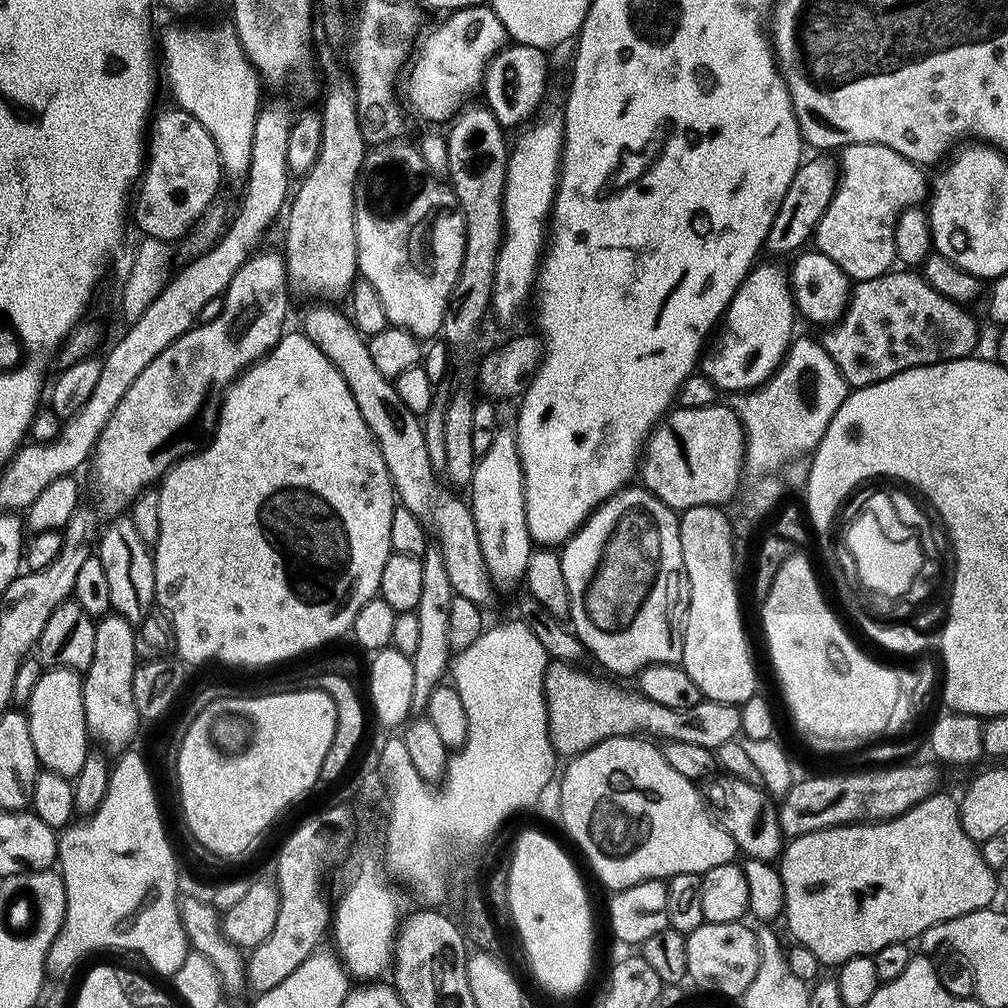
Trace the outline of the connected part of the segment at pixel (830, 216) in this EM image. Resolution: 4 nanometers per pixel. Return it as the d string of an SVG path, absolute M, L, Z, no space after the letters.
M849 144L839 153L838 159L838 183L836 186L836 193L832 196L830 206L826 210L826 214L822 214L822 218L818 222L814 233L814 244L819 252L826 254L830 258L834 258L834 262L838 262L840 269L848 275L853 281L859 282L861 280L869 280L870 278L878 278L883 276L885 272L889 271L897 263L895 252L895 224L899 220L899 216L908 208L915 208L921 203L920 199L925 199L926 188L924 192L924 176L921 165L913 164L911 160L907 160L902 154L898 154L890 146L882 146L881 144Z

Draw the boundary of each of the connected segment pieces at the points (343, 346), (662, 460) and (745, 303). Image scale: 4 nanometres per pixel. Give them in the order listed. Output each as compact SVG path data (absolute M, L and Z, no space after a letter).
M336 306L316 307L320 308L312 308L304 316L304 336L310 338L310 342L314 342L314 346L326 354L326 358L330 358L338 374L342 374L346 386L350 386L350 394L354 394L354 402L358 402L358 411L370 434L378 442L378 450L382 450L382 458L392 479L397 501L406 510L410 510L418 522L422 522L431 543L440 547L438 559L445 563L447 577L450 578L455 595L470 598L470 602L484 606L494 593L494 585L484 566L472 510L465 501L463 504L452 493L455 491L451 487L436 481L432 456L428 453L430 441L425 425L414 413L406 410L406 406L402 406L402 398L398 398L395 383L375 369L367 339L356 328L351 315L347 311L339 312Z
M715 402L704 408L686 409L673 407L666 418L652 429L642 452L643 487L653 492L666 506L677 510L694 506L724 506L735 497L744 462L744 425L735 407L727 408Z
M776 264L755 265L748 272L747 278L740 284L740 289L728 303L728 311L722 317L719 329L720 341L712 348L712 356L705 355L702 360L702 372L716 384L717 389L728 392L747 393L755 390L764 381L772 377L772 373L780 367L784 357L788 355L788 346L794 339L792 323L798 320L798 309L792 299L792 289L787 273Z

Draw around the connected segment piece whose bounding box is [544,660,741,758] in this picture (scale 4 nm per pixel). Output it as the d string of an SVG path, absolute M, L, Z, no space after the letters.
M557 660L549 663L544 675L544 701L548 707L548 737L552 748L561 757L571 758L590 750L598 742L615 736L639 736L641 738L655 738L657 741L686 742L717 750L723 744L731 745L736 736L741 735L740 710L735 704L718 702L702 698L698 706L690 706L690 710L670 710L670 706L661 706L646 698L639 691L627 692L616 684L607 684L588 672L579 672L575 663Z

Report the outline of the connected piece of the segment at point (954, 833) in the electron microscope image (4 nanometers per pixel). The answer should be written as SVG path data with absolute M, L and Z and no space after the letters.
M937 790L922 802L918 802L910 810L906 810L894 820L882 820L879 822L857 822L839 828L825 828L823 832L811 832L805 836L793 836L785 843L782 855L778 860L782 886L784 887L784 911L783 919L788 919L788 932L793 936L795 943L801 948L810 950L814 958L820 960L821 965L839 966L845 964L855 956L872 956L882 946L902 944L915 941L930 926L946 922L950 918L958 918L967 912L973 912L979 908L987 908L998 896L996 872L982 858L977 841L968 837L966 830L962 830L960 821L960 805L957 797L947 796L943 790Z

